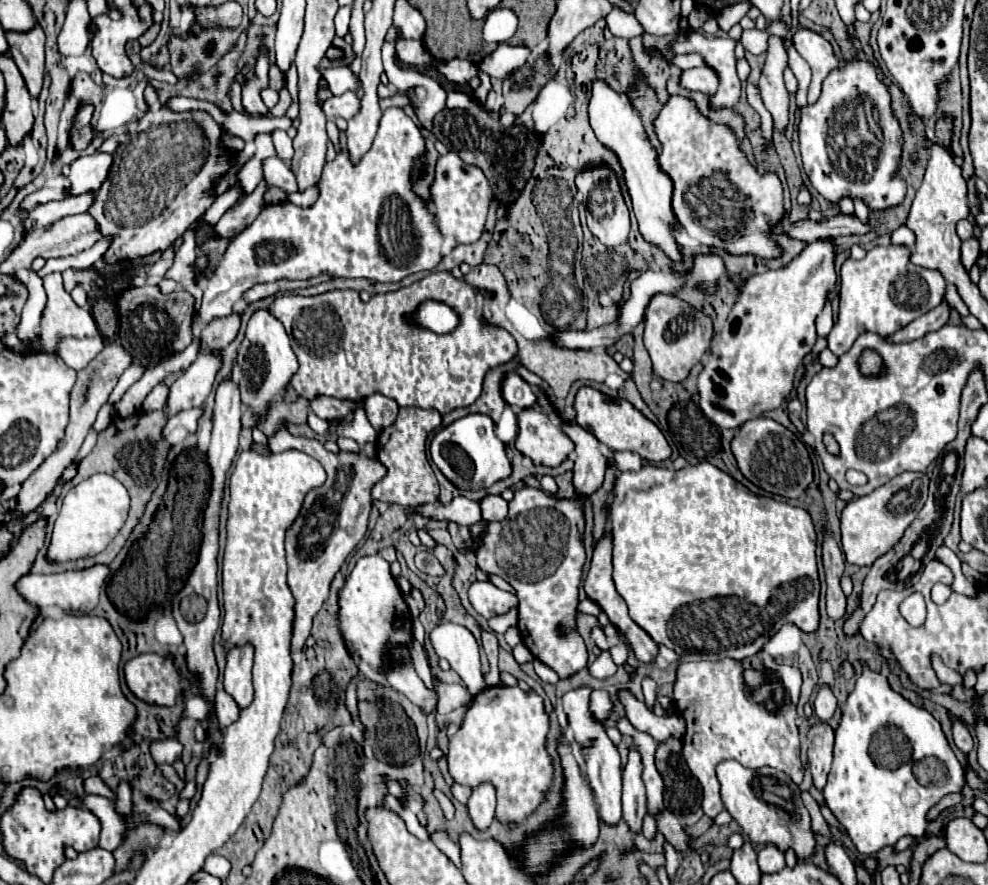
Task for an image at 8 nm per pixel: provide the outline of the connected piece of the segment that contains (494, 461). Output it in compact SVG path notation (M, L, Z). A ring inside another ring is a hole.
M483 413L465 415L443 427L431 441L431 459L441 473L459 489L483 489L511 475L511 463L505 457L505 445L493 431L493 419Z

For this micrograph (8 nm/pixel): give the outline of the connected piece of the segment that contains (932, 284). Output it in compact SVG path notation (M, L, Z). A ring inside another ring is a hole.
M873 247L861 261L847 259L841 267L839 315L827 337L827 345L835 355L843 355L861 333L877 333L881 337L895 333L899 327L935 309L943 301L945 279L939 271L917 267L909 261L909 247Z

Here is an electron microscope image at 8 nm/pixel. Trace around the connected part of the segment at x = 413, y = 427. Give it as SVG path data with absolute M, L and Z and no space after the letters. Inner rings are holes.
M405 407L399 409L399 417L393 425L385 427L377 437L377 457L387 467L387 475L373 487L373 499L399 503L399 505L425 505L433 503L439 497L439 483L433 475L433 469L425 455L425 441L429 431L441 425L441 415L435 409Z

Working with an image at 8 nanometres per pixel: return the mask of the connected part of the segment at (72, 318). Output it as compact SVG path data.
M49 273L43 277L43 287L47 291L47 307L41 315L41 335L39 343L45 353L53 353L61 339L65 337L89 337L97 335L95 319L89 309L75 305L69 293L63 289L61 273Z

